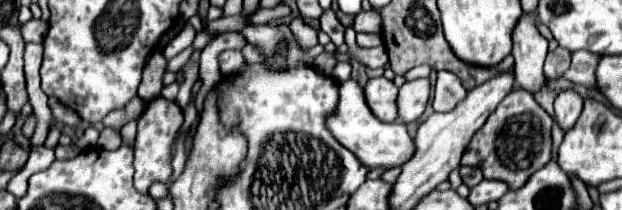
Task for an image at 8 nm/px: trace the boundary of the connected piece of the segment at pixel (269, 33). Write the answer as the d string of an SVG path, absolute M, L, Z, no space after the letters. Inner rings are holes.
M259 24L259 26L247 26L243 30L243 36L247 42L259 46L269 56L271 66L311 66L315 56L323 52L323 46L317 44L311 50L301 50L287 26L271 26L271 24Z

